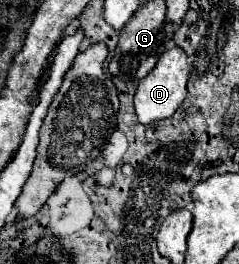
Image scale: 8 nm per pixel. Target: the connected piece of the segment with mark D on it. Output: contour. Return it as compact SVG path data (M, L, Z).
M173 47L173 49L165 51L159 57L155 69L137 87L137 93L135 93L137 119L143 125L149 125L149 123L171 117L181 107L181 103L187 95L187 81L189 81L189 57L185 55L185 51L179 49L179 47Z

